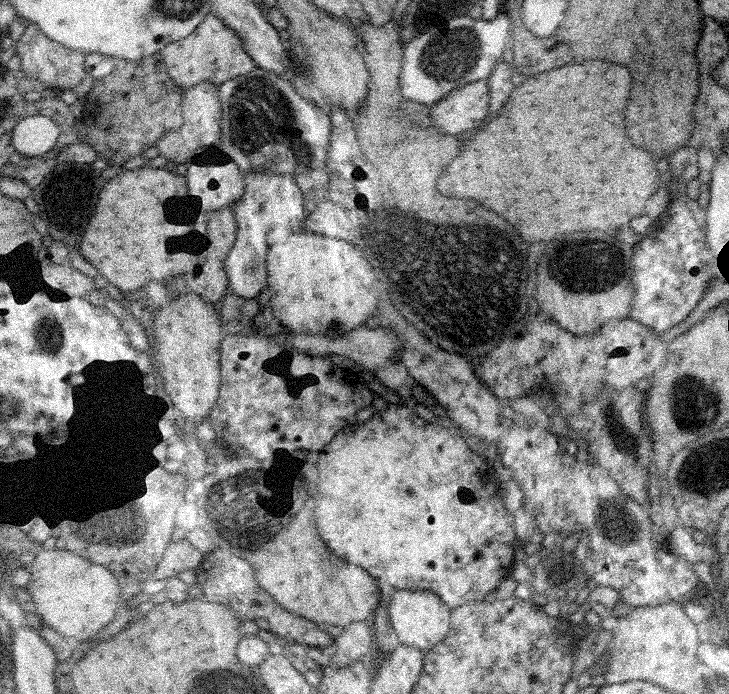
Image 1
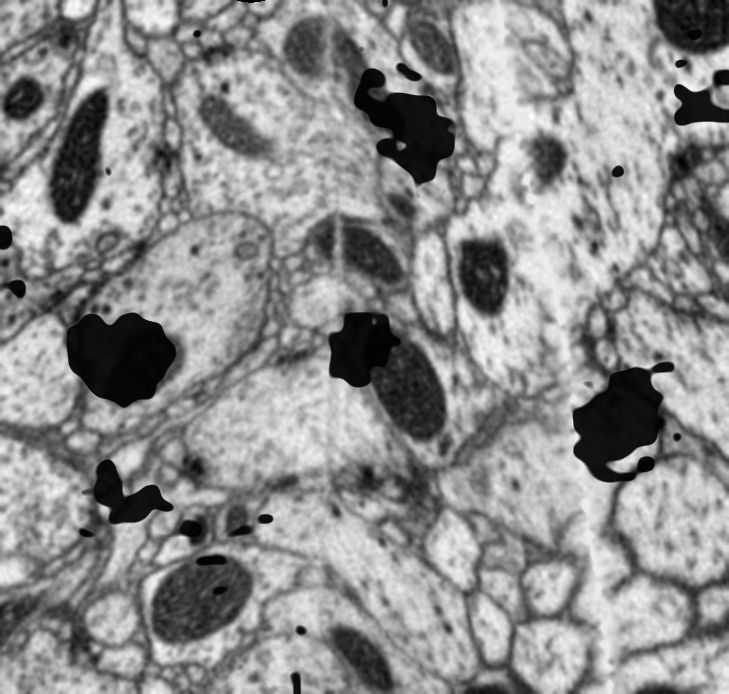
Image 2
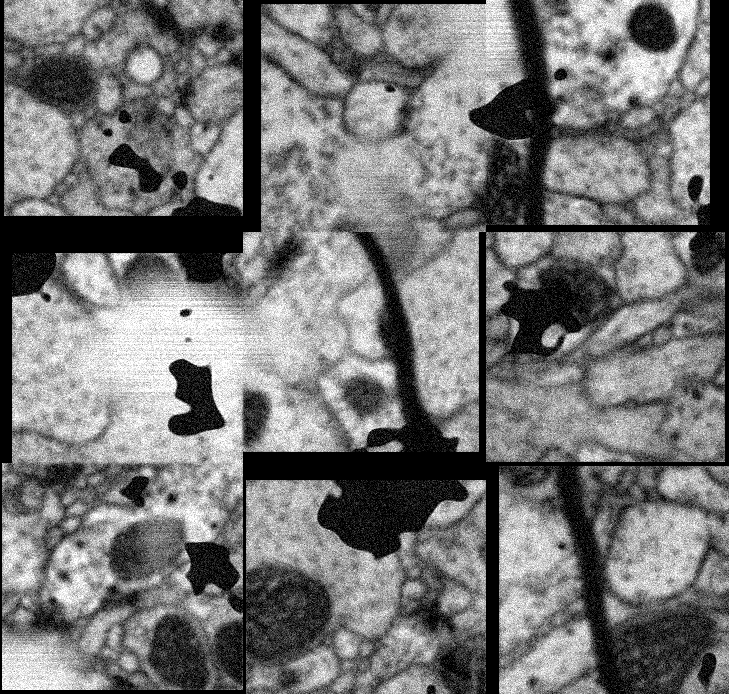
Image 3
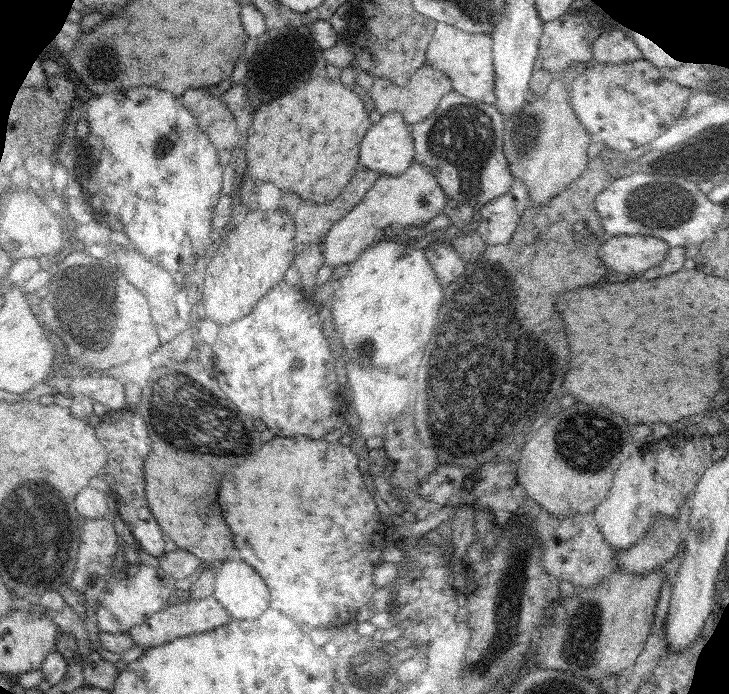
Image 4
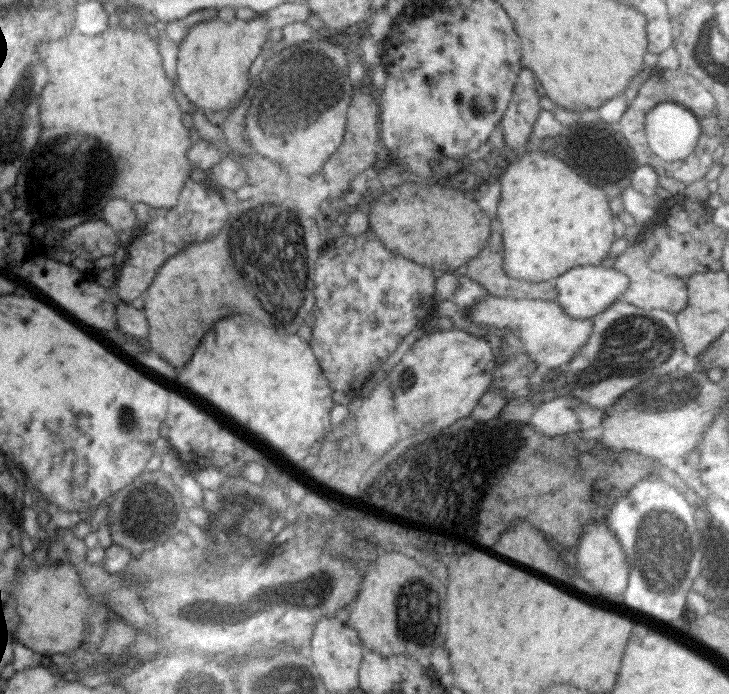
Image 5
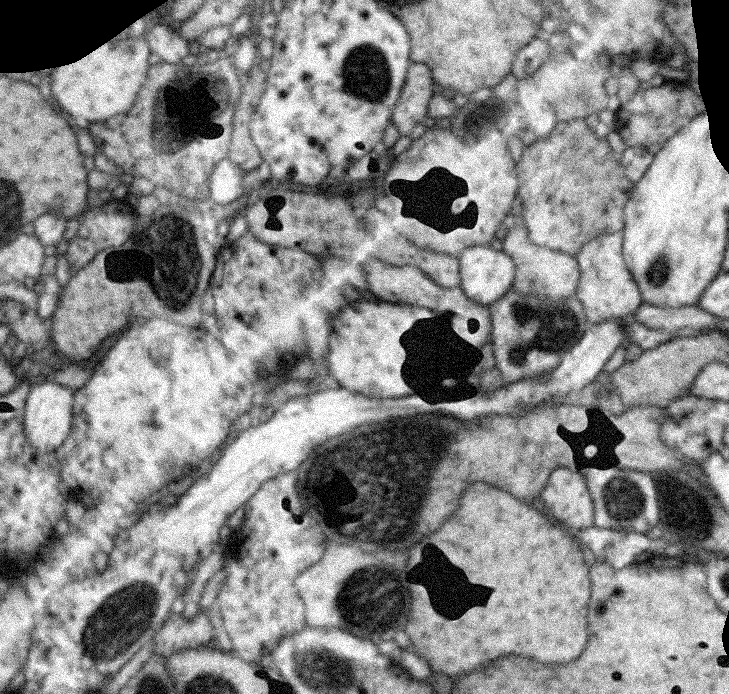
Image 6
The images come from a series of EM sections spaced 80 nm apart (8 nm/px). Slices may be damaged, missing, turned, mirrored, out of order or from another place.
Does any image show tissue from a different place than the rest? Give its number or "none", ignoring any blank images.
2

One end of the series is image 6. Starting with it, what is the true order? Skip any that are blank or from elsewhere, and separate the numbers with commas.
6, 3, 1, 4, 5

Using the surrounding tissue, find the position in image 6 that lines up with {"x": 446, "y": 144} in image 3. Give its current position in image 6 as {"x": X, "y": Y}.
{"x": 121, "y": 444}

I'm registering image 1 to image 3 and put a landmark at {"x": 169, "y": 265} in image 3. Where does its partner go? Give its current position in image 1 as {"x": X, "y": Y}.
{"x": 428, "y": 40}

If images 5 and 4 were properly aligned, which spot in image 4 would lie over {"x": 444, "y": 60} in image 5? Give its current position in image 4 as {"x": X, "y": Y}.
{"x": 140, "y": 176}

